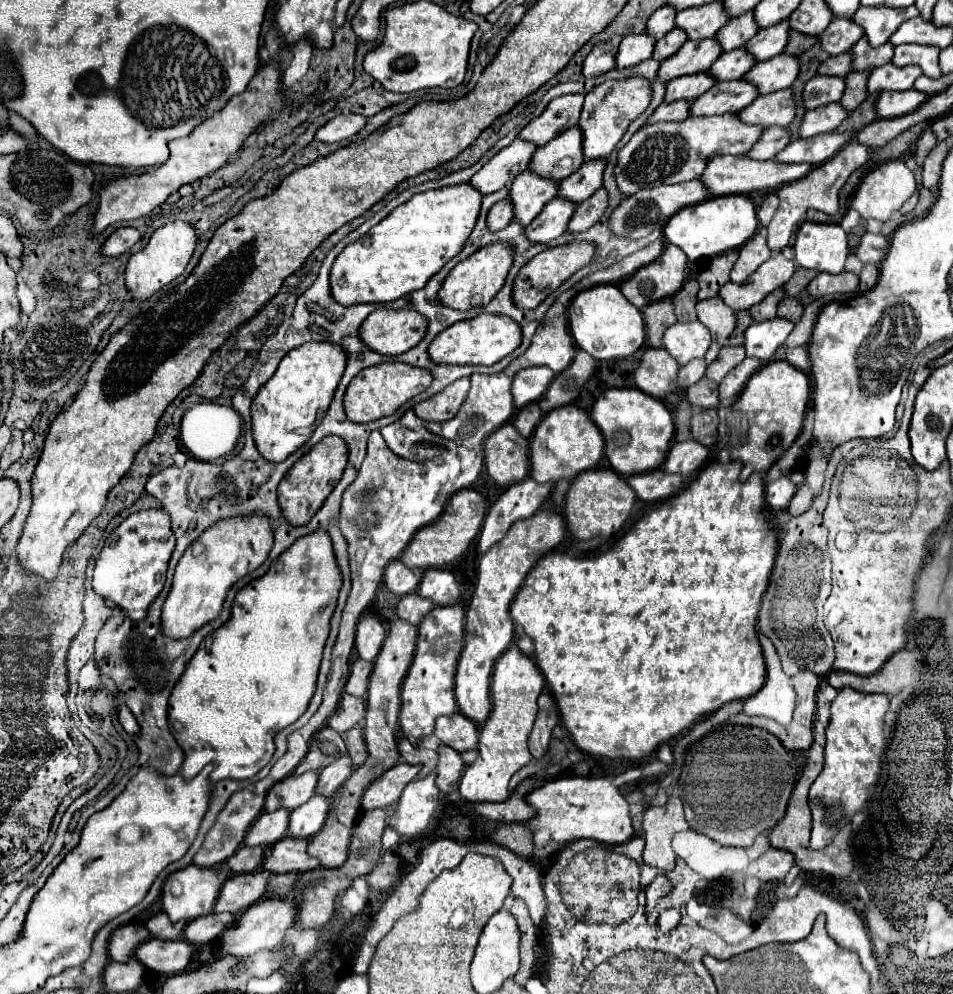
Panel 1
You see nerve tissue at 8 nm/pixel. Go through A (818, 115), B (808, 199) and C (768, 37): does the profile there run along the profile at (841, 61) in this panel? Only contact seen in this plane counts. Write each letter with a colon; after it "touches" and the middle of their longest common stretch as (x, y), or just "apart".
A: apart
B: apart
C: apart

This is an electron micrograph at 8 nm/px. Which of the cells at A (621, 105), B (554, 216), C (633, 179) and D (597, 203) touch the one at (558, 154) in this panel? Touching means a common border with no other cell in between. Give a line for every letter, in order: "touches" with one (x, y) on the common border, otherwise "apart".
A: touches (582, 141)
B: apart
C: apart
D: apart

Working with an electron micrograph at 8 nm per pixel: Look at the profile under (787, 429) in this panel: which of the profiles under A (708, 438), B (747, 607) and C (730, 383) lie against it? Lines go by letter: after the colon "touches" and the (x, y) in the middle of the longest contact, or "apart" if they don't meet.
A: touches (717, 426)
B: touches (741, 470)
C: touches (747, 381)

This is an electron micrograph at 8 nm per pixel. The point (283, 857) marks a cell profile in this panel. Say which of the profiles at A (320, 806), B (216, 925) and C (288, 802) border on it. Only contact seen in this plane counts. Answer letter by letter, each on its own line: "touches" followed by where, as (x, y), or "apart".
A: touches (297, 837)
B: apart
C: apart

